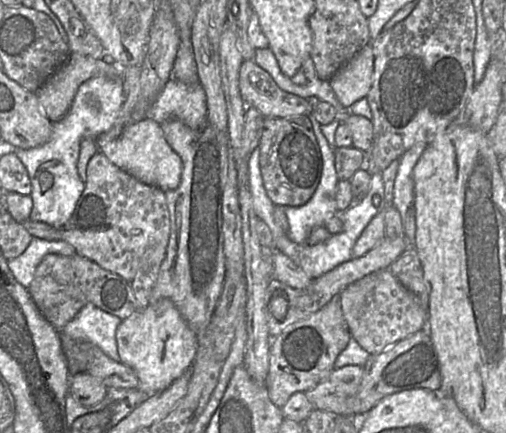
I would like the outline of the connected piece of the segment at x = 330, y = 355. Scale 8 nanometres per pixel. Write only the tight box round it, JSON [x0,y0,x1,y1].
[266,294,351,408]

